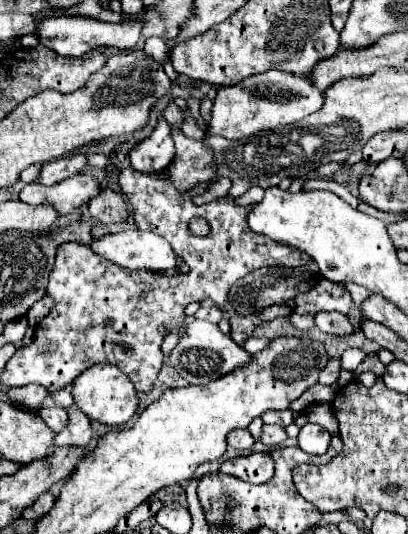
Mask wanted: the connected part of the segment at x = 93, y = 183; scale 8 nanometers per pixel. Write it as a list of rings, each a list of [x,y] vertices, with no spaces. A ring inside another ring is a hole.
[[[75,174],[59,184],[42,186],[25,184],[19,190],[19,198],[31,206],[51,206],[59,214],[69,214],[83,202],[99,194],[99,184],[91,174]]]

